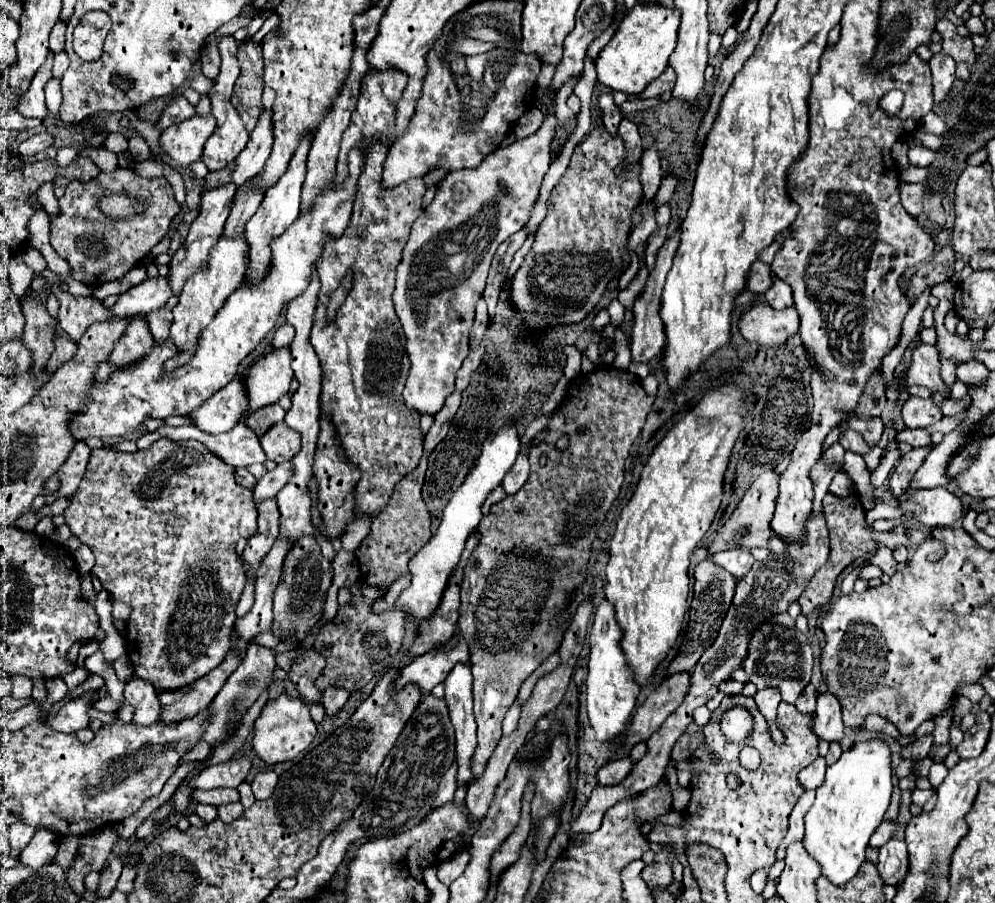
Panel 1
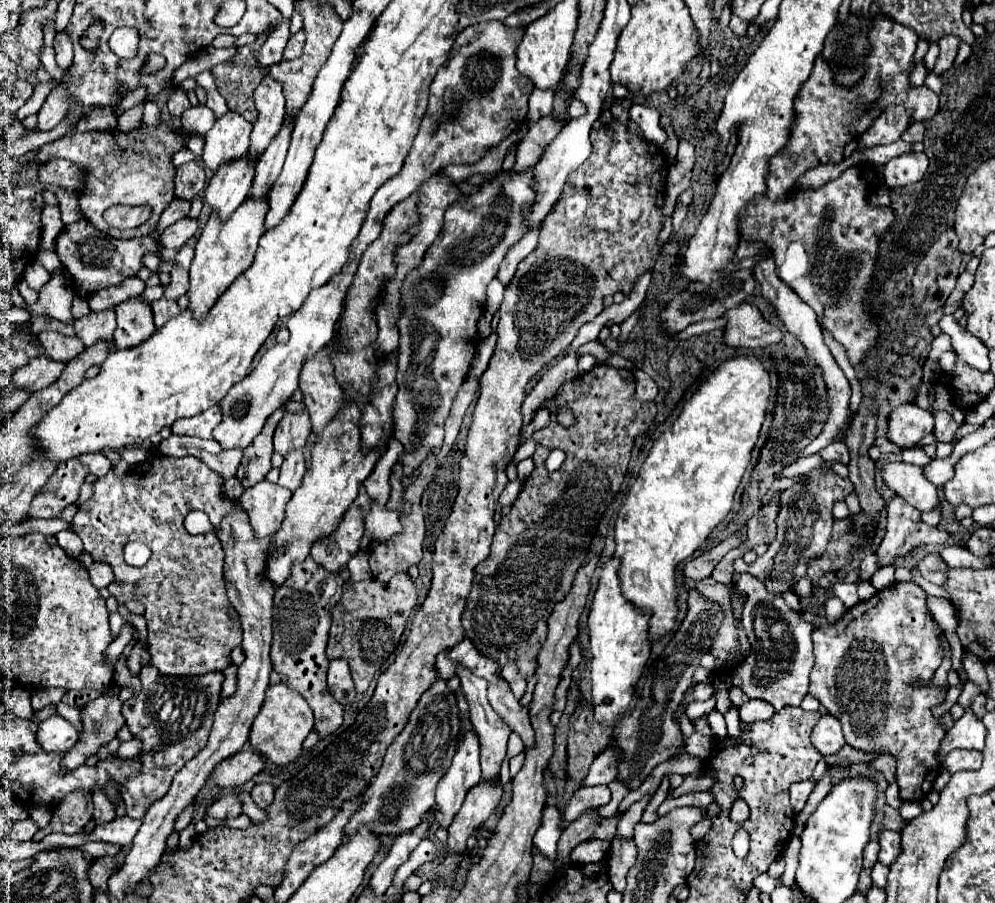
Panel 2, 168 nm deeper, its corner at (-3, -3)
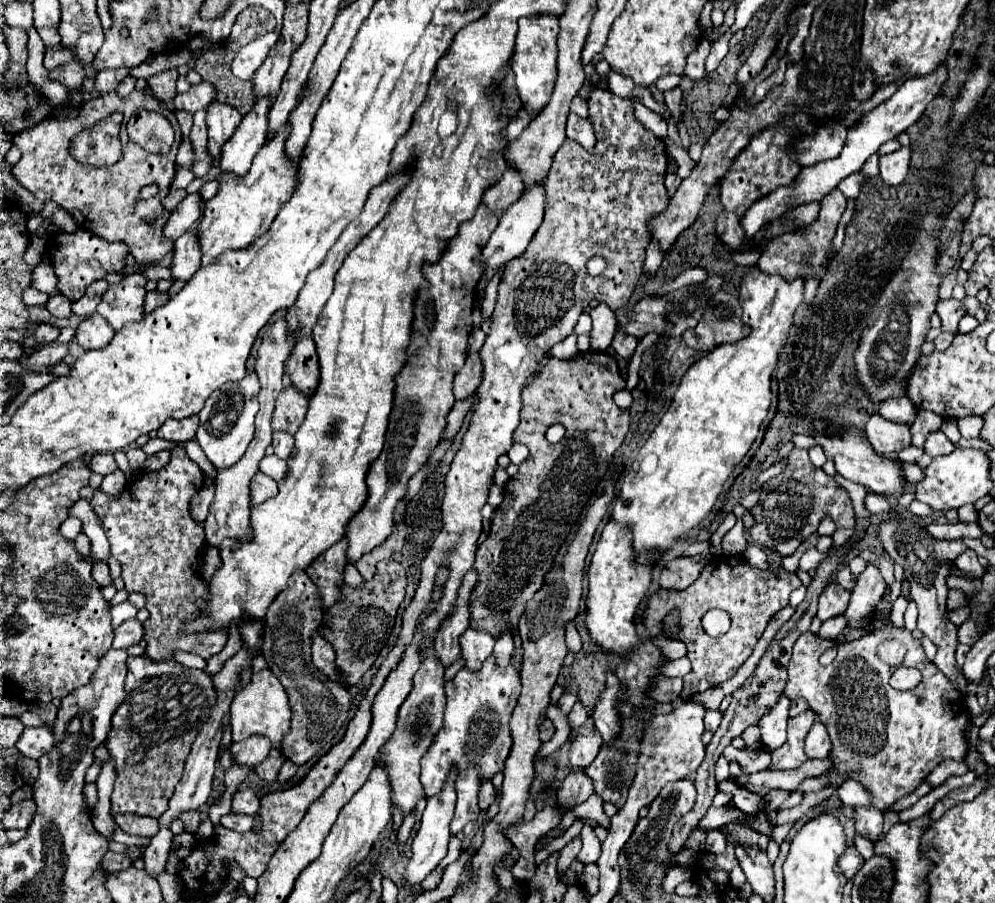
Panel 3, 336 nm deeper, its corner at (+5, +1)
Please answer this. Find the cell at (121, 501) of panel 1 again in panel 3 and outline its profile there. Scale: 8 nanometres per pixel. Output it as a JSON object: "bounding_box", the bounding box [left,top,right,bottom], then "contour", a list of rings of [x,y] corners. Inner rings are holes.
{"bounding_box":[91,444,227,660],"contour":[[[179,444],[171,450],[171,460],[165,468],[159,472],[139,472],[131,484],[125,486],[119,498],[111,498],[103,494],[101,490],[95,490],[95,496],[91,500],[91,506],[95,508],[97,516],[103,520],[103,530],[111,544],[111,556],[119,560],[121,564],[121,576],[125,580],[127,592],[141,592],[147,598],[145,608],[149,610],[149,620],[145,626],[145,640],[147,640],[147,656],[153,660],[169,658],[171,652],[183,650],[189,654],[199,654],[201,658],[211,658],[219,654],[227,642],[227,632],[205,632],[205,634],[181,634],[179,626],[183,622],[189,622],[197,618],[197,606],[195,600],[201,596],[207,596],[207,586],[199,580],[199,566],[201,566],[201,548],[205,542],[203,526],[191,520],[189,516],[189,502],[191,496],[203,486],[203,472],[201,468],[189,460],[185,446]]]}

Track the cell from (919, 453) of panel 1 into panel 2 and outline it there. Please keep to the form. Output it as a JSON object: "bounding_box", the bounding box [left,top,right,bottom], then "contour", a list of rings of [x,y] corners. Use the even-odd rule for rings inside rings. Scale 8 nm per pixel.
{"bounding_box":[877,496,949,566],"contour":[[[901,496],[891,498],[887,504],[887,534],[877,548],[879,566],[893,564],[895,558],[909,554],[913,548],[927,544],[943,544],[949,534],[921,522],[919,510],[907,504]]]}

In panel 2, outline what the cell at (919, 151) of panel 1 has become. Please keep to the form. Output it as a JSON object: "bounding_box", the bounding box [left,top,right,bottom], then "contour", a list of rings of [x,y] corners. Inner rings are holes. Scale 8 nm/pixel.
{"bounding_box":[885,152,929,188],"contour":[[[911,152],[893,158],[889,164],[885,164],[885,184],[889,188],[899,188],[907,184],[915,184],[923,178],[927,172],[929,158],[925,152]]]}

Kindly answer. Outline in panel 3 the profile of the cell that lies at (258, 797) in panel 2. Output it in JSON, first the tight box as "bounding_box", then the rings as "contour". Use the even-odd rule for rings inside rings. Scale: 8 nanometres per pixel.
{"bounding_box":[231,790,259,816],"contour":[[[239,790],[231,800],[231,814],[253,816],[259,812],[259,798],[253,790]]]}

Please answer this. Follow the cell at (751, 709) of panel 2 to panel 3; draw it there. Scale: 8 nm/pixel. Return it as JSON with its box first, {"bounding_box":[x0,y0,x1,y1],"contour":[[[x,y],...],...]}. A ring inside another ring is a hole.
{"bounding_box":[741,726,763,748],"contour":[[[749,726],[749,728],[741,734],[741,738],[745,740],[745,744],[747,744],[749,748],[761,748],[761,746],[763,746],[763,744],[761,744],[761,732],[759,732],[757,726]]]}

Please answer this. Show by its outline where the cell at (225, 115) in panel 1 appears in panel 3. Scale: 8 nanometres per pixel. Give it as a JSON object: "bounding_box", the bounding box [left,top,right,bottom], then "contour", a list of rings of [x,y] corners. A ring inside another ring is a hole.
{"bounding_box":[205,102,243,160],"contour":[[[211,102],[205,112],[205,122],[209,130],[209,154],[213,156],[213,160],[219,160],[221,146],[227,142],[227,138],[231,138],[235,126],[241,122],[243,116],[233,106],[221,102]]]}

